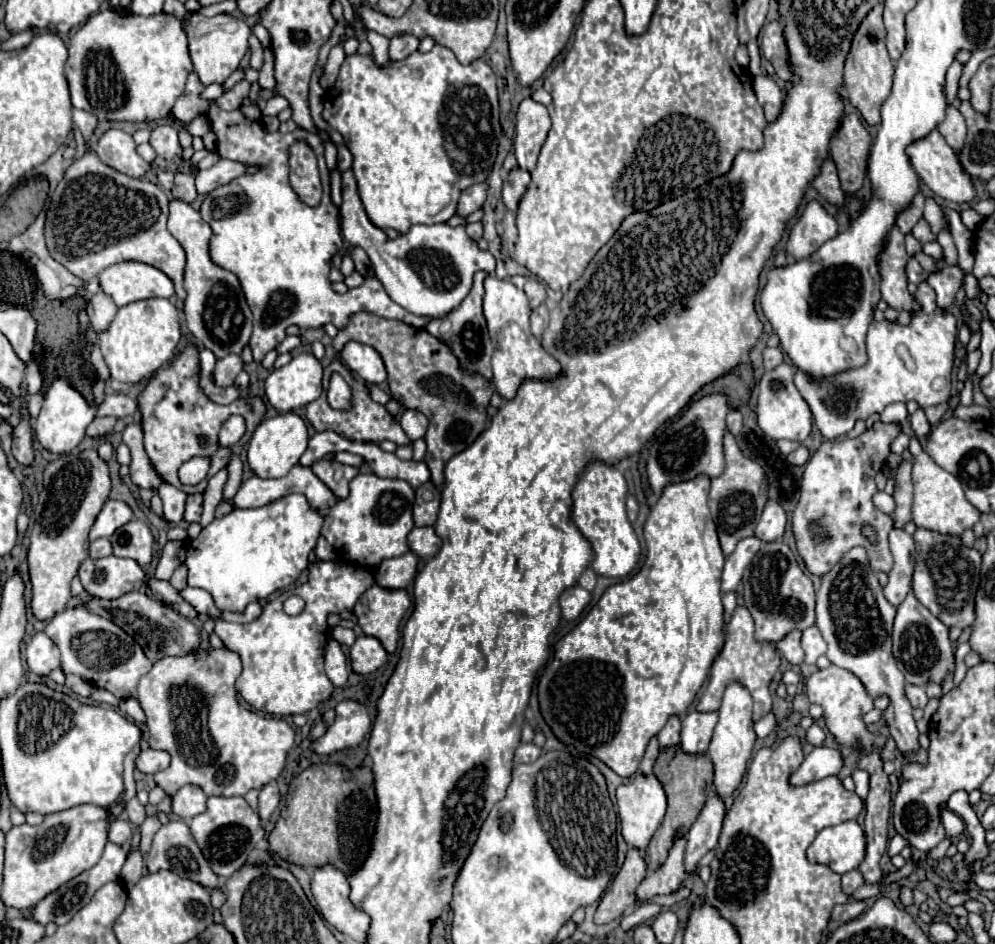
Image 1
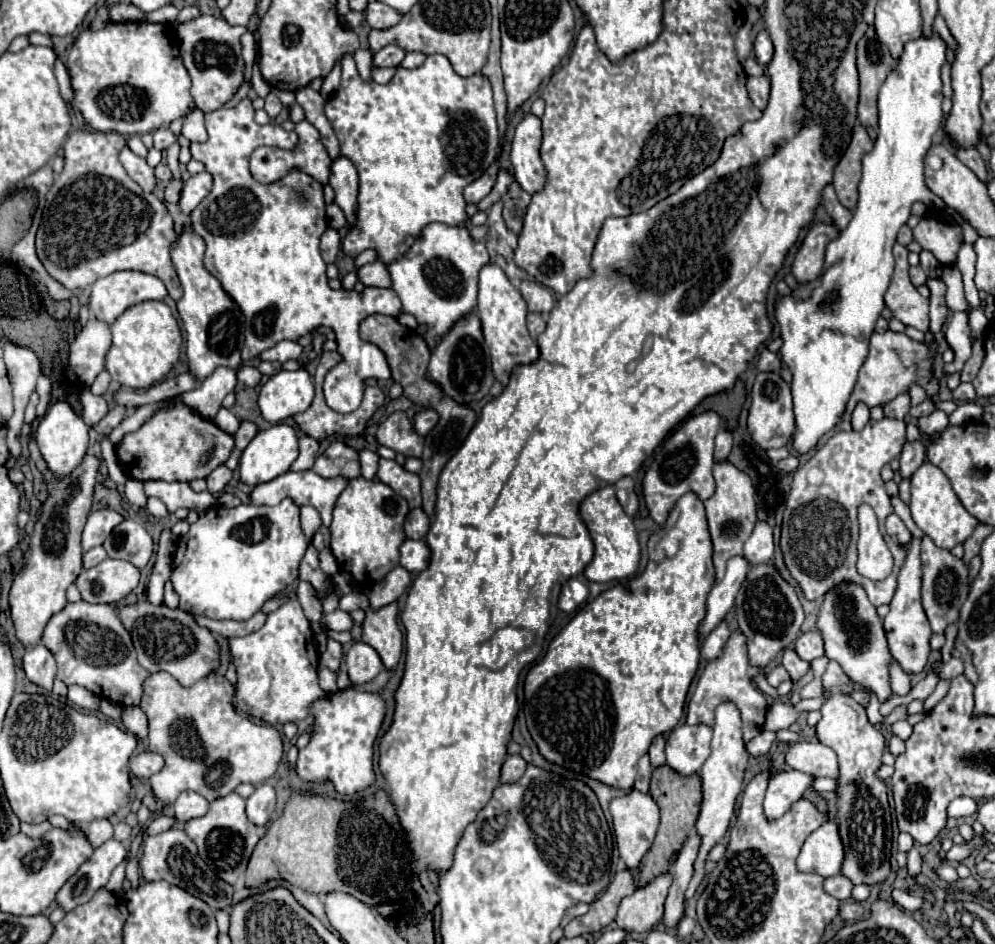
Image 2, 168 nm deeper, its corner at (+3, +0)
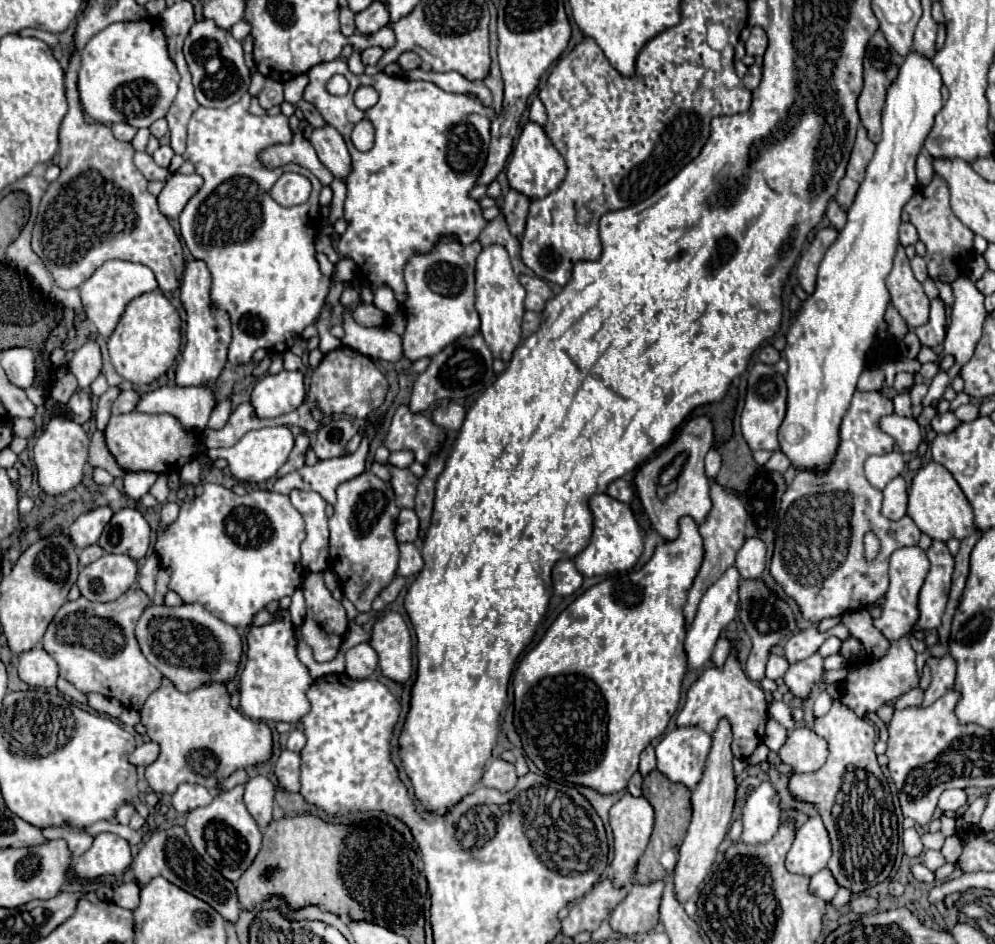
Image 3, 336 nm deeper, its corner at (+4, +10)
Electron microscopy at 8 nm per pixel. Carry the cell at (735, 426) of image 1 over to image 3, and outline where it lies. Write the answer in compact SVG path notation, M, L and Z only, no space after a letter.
M710 450L706 456L706 476L712 480L720 470L720 454L718 450Z

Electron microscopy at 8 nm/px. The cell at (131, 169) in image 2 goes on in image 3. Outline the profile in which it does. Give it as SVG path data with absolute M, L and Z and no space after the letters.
M136 152L134 154L134 164L144 174L146 180L168 180L170 178L170 172L166 168L158 166L152 160L152 156L148 156L146 152Z

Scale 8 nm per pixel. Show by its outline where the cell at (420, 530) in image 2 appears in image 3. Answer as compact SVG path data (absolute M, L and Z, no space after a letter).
M404 508L400 512L394 534L396 534L398 542L416 542L418 540L418 516L414 510Z

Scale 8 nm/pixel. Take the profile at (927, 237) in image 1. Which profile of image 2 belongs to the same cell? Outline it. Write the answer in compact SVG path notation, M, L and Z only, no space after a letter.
M934 216L923 217L913 228L913 236L921 244L921 248L931 250L935 258L945 266L957 258L957 250L963 244L959 226L947 224L946 221Z

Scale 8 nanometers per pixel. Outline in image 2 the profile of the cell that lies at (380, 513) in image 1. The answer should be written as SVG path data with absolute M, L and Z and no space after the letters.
M353 478L337 498L333 510L331 550L339 562L339 568L355 578L367 578L367 582L379 582L393 566L399 564L399 546L405 540L403 520L409 512L407 500L399 496L391 486L379 480Z

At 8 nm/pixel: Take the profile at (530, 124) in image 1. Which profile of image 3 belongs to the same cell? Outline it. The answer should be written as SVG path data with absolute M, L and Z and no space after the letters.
M528 122L518 138L518 144L514 146L506 174L508 174L508 182L512 190L528 196L530 200L538 200L554 192L560 186L560 182L566 178L566 162L548 140L544 128L534 122Z

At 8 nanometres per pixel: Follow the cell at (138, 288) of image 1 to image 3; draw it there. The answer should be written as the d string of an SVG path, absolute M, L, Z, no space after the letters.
M110 260L106 264L102 264L80 286L80 298L82 298L82 306L84 306L84 312L86 312L88 320L96 326L100 336L108 338L116 330L116 326L118 326L128 302L134 300L136 296L152 292L156 288L158 288L158 284L156 284L156 278L152 276L150 268L144 268L142 264L126 262L126 260Z

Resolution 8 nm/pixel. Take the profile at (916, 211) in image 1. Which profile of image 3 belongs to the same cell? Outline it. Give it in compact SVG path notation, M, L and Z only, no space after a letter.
M906 222L900 226L900 244L902 246L910 246L910 244L916 244L918 242L918 234L916 234L916 228Z

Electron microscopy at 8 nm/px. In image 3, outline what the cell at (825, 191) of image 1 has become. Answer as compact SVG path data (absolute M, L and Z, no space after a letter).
M832 200L832 202L828 204L826 216L828 216L832 228L836 228L836 230L842 230L842 228L844 228L844 224L846 224L846 212L836 204L836 200Z

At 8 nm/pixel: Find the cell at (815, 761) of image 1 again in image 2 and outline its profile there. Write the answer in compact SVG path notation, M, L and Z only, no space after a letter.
M787 768L783 772L777 772L769 780L769 788L765 794L765 816L767 818L779 818L789 810L789 806L803 796L803 792L811 786L815 778L811 774Z

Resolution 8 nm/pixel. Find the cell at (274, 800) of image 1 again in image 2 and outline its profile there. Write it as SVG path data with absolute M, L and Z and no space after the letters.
M259 784L247 798L247 816L255 826L265 826L275 812L275 788L271 784Z

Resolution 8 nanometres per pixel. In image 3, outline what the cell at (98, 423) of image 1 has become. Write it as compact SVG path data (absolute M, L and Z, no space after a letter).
M122 390L118 394L118 398L112 404L112 414L124 414L124 412L132 412L138 404L140 394L136 390Z

